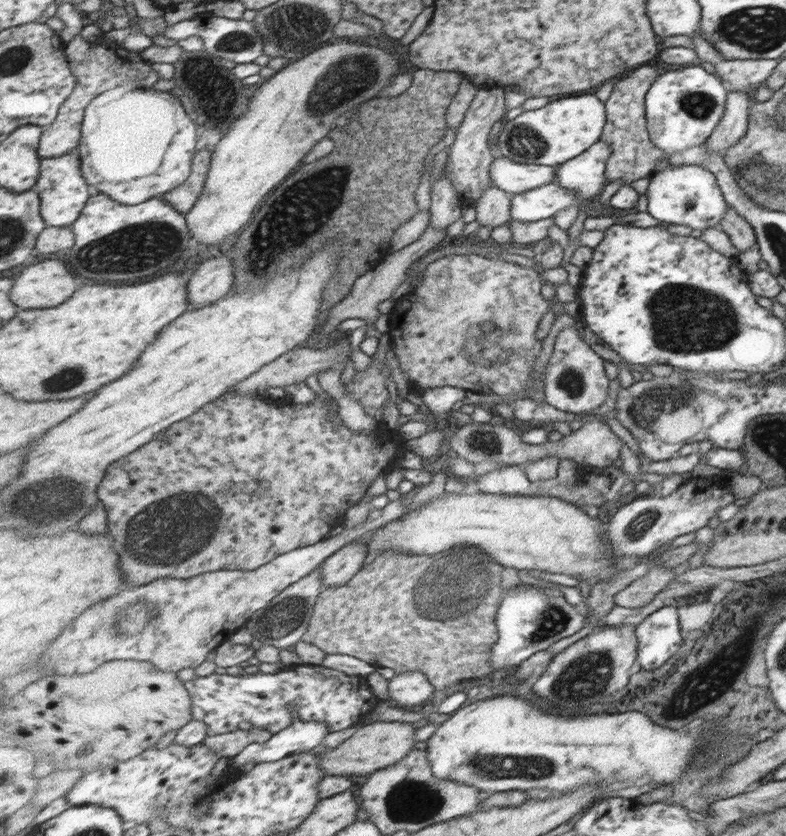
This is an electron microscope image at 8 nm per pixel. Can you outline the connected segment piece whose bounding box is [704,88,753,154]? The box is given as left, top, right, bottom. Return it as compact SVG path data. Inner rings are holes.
M729 91L726 111L712 134L704 141L710 152L724 152L746 133L748 108L753 102L753 93Z

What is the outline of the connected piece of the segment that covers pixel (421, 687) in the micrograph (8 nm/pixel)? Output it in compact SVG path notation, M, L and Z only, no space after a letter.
M419 670L398 674L389 680L388 696L401 707L417 706L430 700L435 692L428 676Z

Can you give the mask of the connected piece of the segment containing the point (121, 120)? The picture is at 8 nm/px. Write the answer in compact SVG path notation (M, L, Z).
M119 86L103 92L88 106L77 152L94 192L101 190L123 204L141 204L171 192L190 177L197 145L197 124L178 96Z

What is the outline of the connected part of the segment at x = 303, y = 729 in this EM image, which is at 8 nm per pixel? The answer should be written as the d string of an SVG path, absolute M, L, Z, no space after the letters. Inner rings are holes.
M295 720L285 730L272 735L265 744L255 742L244 748L231 758L230 766L236 771L251 760L256 764L270 763L287 759L291 755L306 753L323 744L323 738L327 738L329 732L329 723Z

